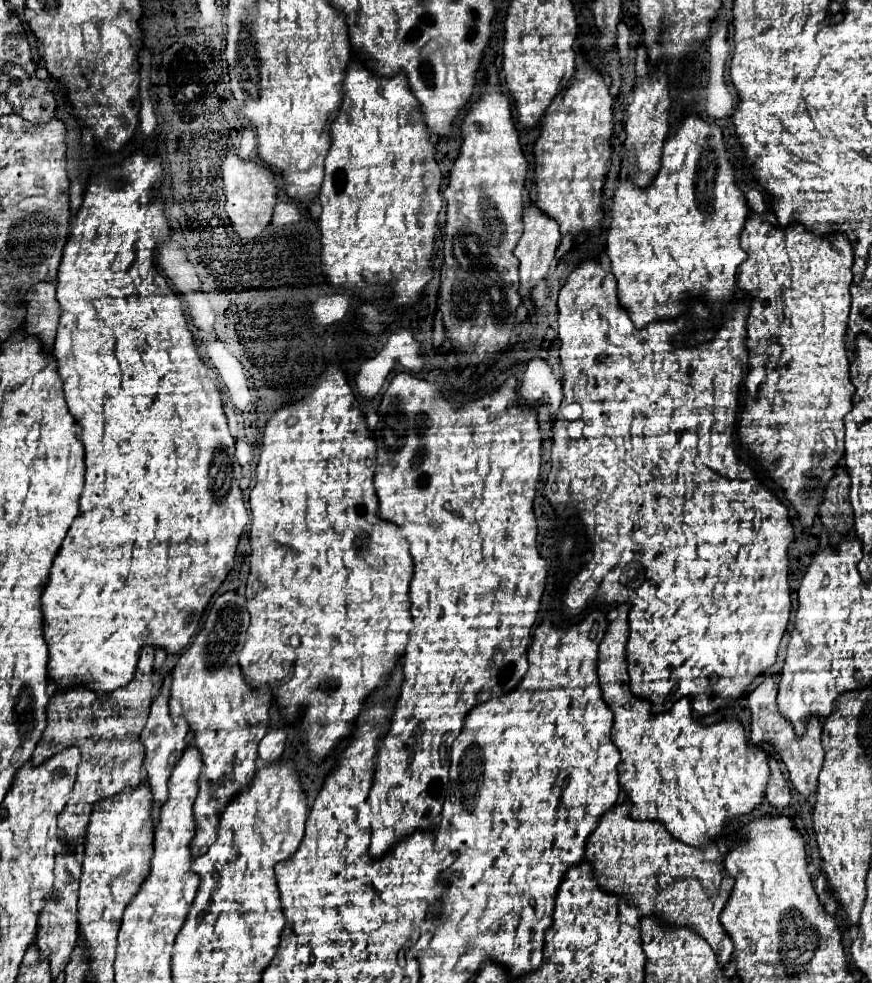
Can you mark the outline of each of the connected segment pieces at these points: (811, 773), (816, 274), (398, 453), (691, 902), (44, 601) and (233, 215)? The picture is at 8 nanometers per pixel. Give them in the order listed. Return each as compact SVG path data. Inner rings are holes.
M765 675L765 681L749 693L749 709L751 709L751 741L753 745L763 745L769 743L773 751L779 755L779 759L787 765L789 771L789 781L793 783L795 791L801 795L809 797L811 793L817 791L817 777L823 765L823 747L821 747L821 721L811 719L807 723L807 731L801 739L795 737L791 723L787 723L777 709L777 681L775 677Z
M771 211L763 213L763 215L755 215L751 213L751 217L745 223L745 229L741 233L741 249L749 255L749 259L739 265L739 273L737 273L737 287L749 297L749 301L757 301L761 305L751 305L749 309L749 321L747 321L747 349L749 349L749 373L745 377L745 405L741 409L739 421L737 421L737 437L739 443L751 453L751 457L761 463L763 471L767 477L771 477L775 481L775 485L779 485L787 497L787 501L793 505L801 525L807 529L813 525L815 517L819 517L819 505L823 503L823 491L827 487L827 483L833 479L835 469L839 465L839 461L844 454L844 434L845 426L843 417L853 409L853 393L855 387L851 385L849 379L849 359L847 359L847 351L843 347L843 339L847 333L847 321L849 321L849 303L851 303L851 281L853 281L853 249L847 241L845 235L825 235L819 237L815 233L809 233L803 225L791 225L787 229L781 229L779 225L773 223L775 217Z
M399 373L389 383L381 403L379 403L379 423L377 423L377 461L375 461L375 491L379 497L379 517L383 521L391 521L397 527L407 527L405 545L409 547L411 559L413 559L413 579L411 579L411 615L413 615L413 629L409 633L407 653L403 657L403 685L393 709L389 733L385 735L381 749L375 757L375 775L373 785L369 791L369 805L371 805L371 845L369 855L379 859L383 853L391 851L391 845L397 845L403 841L403 837L409 837L415 831L433 831L439 825L441 809L443 809L443 797L449 783L449 763L447 753L455 741L455 737L461 733L463 721L467 713L487 699L501 697L503 693L509 693L511 689L519 687L519 681L525 677L529 663L527 663L527 645L531 641L531 627L537 621L537 613L541 607L541 597L545 591L545 579L547 579L547 563L537 551L537 521L533 515L533 499L535 499L535 485L539 477L539 465L541 465L541 431L537 425L537 413L533 407L523 407L517 397L517 379L509 377L507 383L497 389L491 395L485 395L483 399L477 399L475 403L467 403L463 407L455 407L447 403L447 399L439 393L437 385L431 381L425 381L413 373Z
M631 803L613 807L587 839L585 861L597 877L597 885L631 901L641 917L653 915L669 927L693 927L711 945L719 965L725 967L731 961L733 941L719 923L719 913L733 891L733 877L727 875L717 845L683 845L655 821L633 821L629 809Z
M137 151L123 165L105 169L107 175L95 177L83 197L83 205L75 219L71 221L71 237L67 241L63 261L57 273L57 301L61 305L61 319L57 329L57 339L53 355L57 359L57 371L63 381L65 399L73 419L81 425L79 441L85 449L85 485L79 499L79 517L75 517L67 537L61 543L61 549L53 561L47 587L41 595L41 613L43 613L43 637L49 645L49 679L57 683L57 691L71 687L87 687L99 695L109 695L111 691L125 687L137 669L141 649L145 645L161 647L169 655L183 653L201 625L201 613L207 609L213 593L221 587L229 575L239 537L249 521L243 493L239 489L241 467L233 461L235 439L229 433L227 417L223 413L221 391L211 379L209 367L201 361L193 335L187 327L183 315L183 297L173 293L167 279L157 271L155 249L171 237L167 221L163 217L163 201L155 197L157 185L161 185L161 161L157 155L145 155Z
M229 153L223 161L223 191L225 191L225 211L231 227L241 237L243 243L249 243L261 235L261 231L269 225L273 207L277 203L277 189L273 181L273 173L263 165L253 161L241 161L237 153Z

